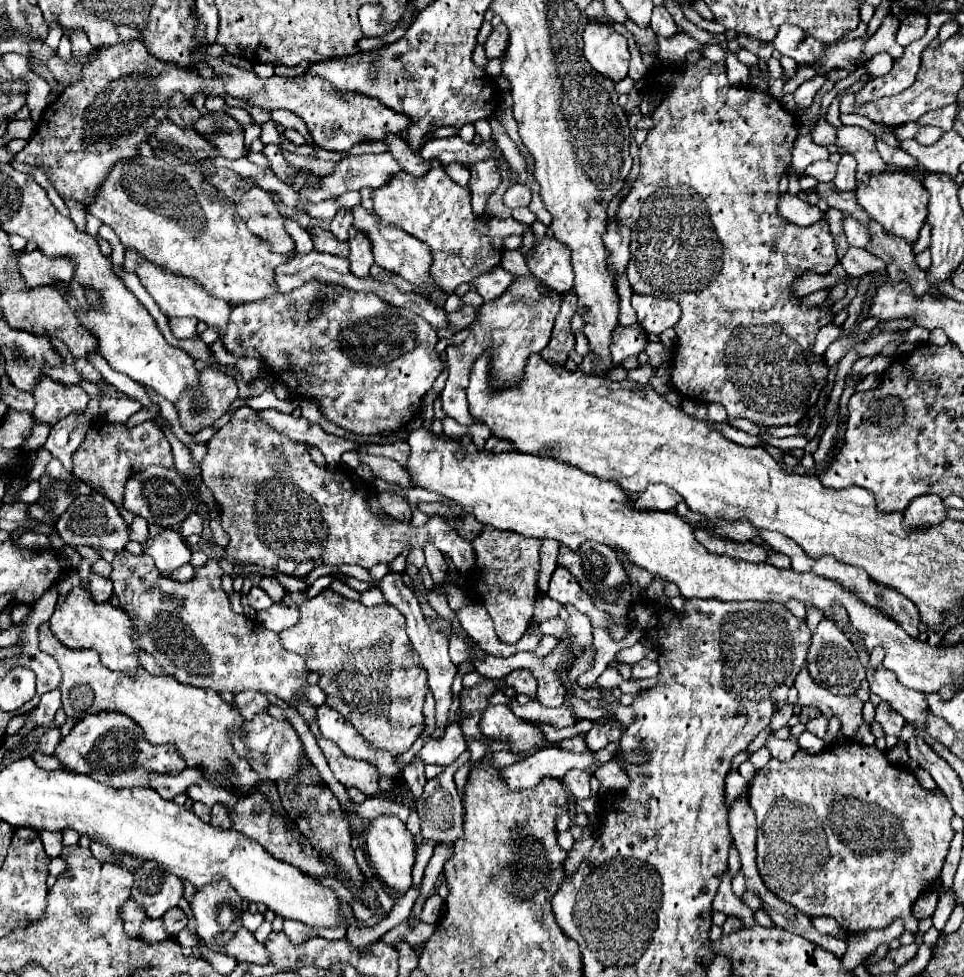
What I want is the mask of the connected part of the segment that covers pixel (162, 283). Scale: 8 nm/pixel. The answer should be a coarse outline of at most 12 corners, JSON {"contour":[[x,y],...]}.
{"contour":[[143,255],[135,275],[165,317],[197,317],[223,339],[231,307]]}

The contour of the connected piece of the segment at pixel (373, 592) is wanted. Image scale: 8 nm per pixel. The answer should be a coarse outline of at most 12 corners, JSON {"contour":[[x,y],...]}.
{"contour":[[377,587],[367,589],[361,593],[359,599],[363,605],[373,607],[387,603],[381,597],[381,591]]}

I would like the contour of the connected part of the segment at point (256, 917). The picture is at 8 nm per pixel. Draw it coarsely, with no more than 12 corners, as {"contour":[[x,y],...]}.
{"contour":[[243,911],[243,927],[255,931],[263,923],[261,913]]}

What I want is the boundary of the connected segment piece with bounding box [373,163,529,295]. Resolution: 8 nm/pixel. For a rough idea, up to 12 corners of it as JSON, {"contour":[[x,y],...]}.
{"contour":[[441,165],[373,191],[375,213],[427,243],[453,293],[529,227],[473,215]]}

